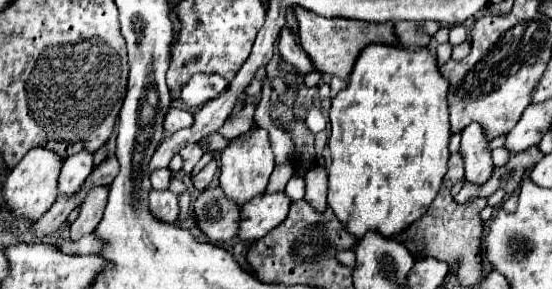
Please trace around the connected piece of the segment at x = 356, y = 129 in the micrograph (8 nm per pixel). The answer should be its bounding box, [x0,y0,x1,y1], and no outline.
[327,45,449,241]

